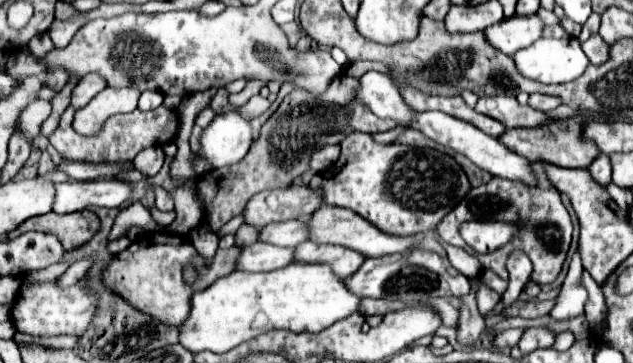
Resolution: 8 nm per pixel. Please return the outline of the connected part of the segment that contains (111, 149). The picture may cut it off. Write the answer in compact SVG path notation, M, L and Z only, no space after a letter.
M68 106L64 110L58 128L50 136L50 144L58 150L58 154L62 158L80 160L80 162L132 162L136 158L136 154L144 148L166 146L166 144L174 142L176 134L178 134L178 126L180 126L178 112L172 112L166 106L158 106L156 110L150 110L150 112L134 110L130 114L110 116L102 124L98 134L82 136L72 128L74 114L76 114L76 108L72 108L72 106Z

